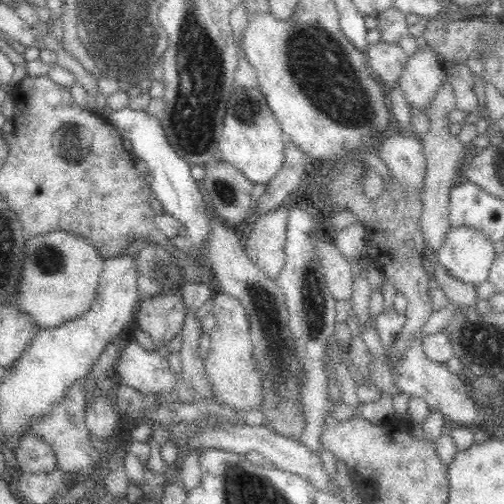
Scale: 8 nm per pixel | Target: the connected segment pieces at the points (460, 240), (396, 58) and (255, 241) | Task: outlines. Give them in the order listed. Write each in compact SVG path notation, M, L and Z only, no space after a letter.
M450 225L436 253L438 263L452 276L476 287L488 278L497 257L490 237L470 226Z
M379 41L368 48L366 54L368 70L372 78L378 79L382 91L386 92L386 97L389 98L389 93L398 83L397 80L408 58L399 44Z
M278 207L262 218L256 220L253 229L244 245L249 259L258 266L266 278L276 281L284 264L286 264L285 242L287 236L288 218L290 218L290 208Z

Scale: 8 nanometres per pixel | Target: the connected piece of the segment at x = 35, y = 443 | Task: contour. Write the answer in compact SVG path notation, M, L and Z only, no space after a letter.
M28 435L20 439L14 452L21 472L38 474L50 473L57 469L54 450L38 436Z

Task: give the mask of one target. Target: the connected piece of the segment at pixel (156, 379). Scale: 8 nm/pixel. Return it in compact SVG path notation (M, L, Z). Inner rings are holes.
M134 340L123 345L114 368L119 384L143 394L167 396L176 390L179 376L170 371L166 359L157 351L144 349Z

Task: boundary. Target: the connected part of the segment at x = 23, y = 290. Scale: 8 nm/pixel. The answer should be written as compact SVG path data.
M61 230L26 240L26 252L21 262L21 275L15 294L15 307L27 314L40 329L52 328L85 313L96 296L105 259L87 240Z

